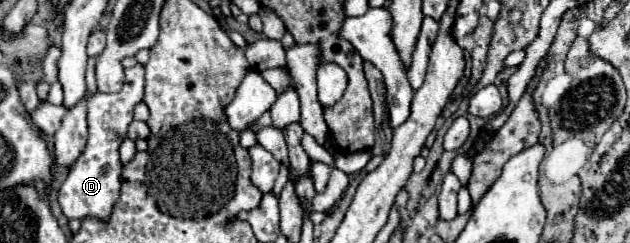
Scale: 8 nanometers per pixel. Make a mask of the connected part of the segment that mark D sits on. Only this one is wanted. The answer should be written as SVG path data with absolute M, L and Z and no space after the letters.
M143 65L125 68L125 83L119 93L111 95L91 95L87 99L87 147L83 155L69 169L65 183L59 189L59 205L67 219L85 219L93 217L103 223L109 221L113 205L119 199L121 191L121 171L123 163L119 159L119 145L127 137L127 129L133 121L133 109L143 101L145 87L145 71Z

